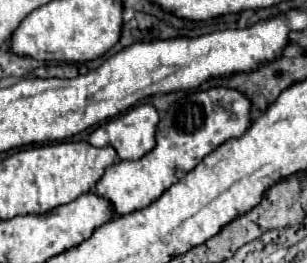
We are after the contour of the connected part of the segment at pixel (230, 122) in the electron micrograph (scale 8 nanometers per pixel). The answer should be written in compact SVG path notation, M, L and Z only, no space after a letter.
M211 87L185 95L171 105L167 115L159 121L155 149L137 161L119 161L111 165L95 185L95 193L109 199L119 215L145 209L159 199L165 189L175 185L181 173L195 169L205 155L215 151L227 139L243 135L251 127L251 109L251 101L237 89Z

